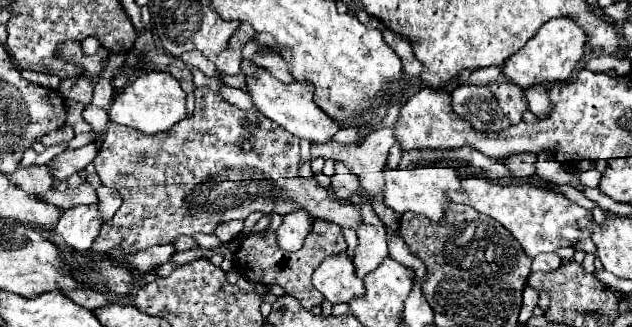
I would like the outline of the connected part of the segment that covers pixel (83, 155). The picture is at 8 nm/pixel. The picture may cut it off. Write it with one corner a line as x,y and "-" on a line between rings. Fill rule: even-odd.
93,143
79,149
67,149
49,161
51,177
55,181
67,181
69,175
85,169
89,163
93,163
95,157
97,157
97,147

